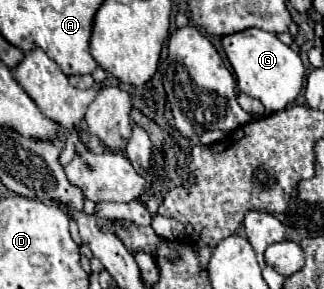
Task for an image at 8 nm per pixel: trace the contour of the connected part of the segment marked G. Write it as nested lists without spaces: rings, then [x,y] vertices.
[[[245,29],[241,33],[233,33],[223,37],[223,51],[235,71],[237,87],[241,93],[259,99],[269,113],[283,111],[303,87],[305,67],[301,57],[291,51],[291,47],[283,45],[275,33],[263,29]]]

